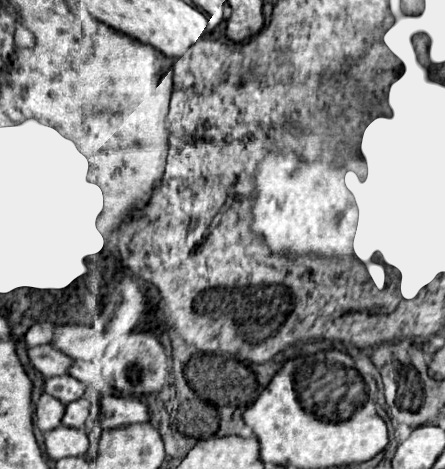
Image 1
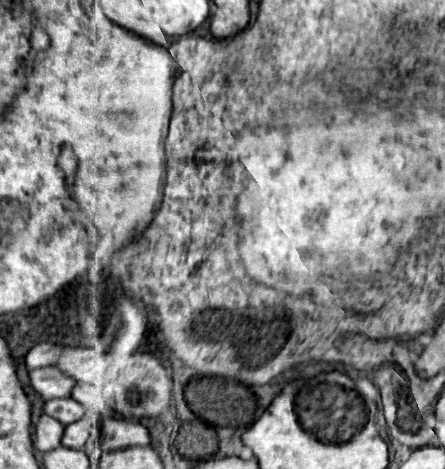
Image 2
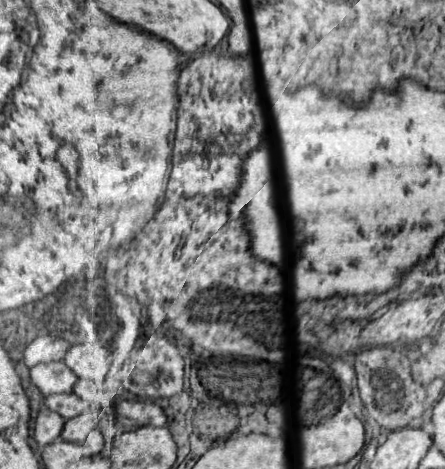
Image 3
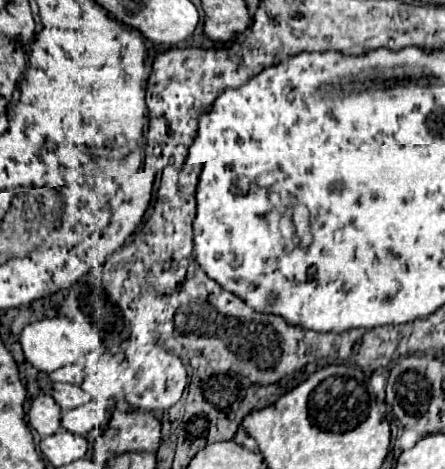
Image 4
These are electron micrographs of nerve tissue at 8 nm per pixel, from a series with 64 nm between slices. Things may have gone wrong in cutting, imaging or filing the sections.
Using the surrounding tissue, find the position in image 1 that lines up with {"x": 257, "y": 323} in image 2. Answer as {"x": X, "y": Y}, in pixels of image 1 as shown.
{"x": 257, "y": 301}

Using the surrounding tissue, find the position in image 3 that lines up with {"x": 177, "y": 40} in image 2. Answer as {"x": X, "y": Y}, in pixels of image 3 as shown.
{"x": 198, "y": 58}

